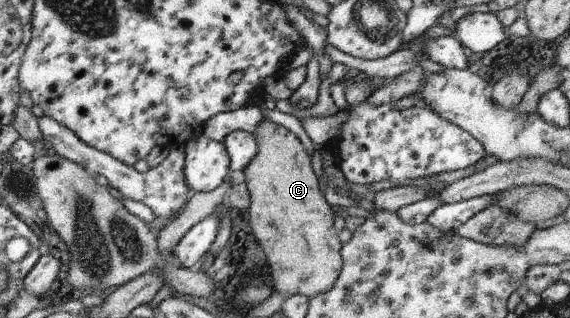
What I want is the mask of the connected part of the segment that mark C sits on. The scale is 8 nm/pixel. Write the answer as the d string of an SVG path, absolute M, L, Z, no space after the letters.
M264 118L253 136L258 144L258 152L254 160L244 168L245 184L250 192L251 201L248 208L250 227L259 246L266 252L272 288L287 297L303 295L312 299L333 288L342 271L342 244L339 232L334 228L332 207L320 192L320 180L312 170L311 157L304 150L302 142L290 130Z

